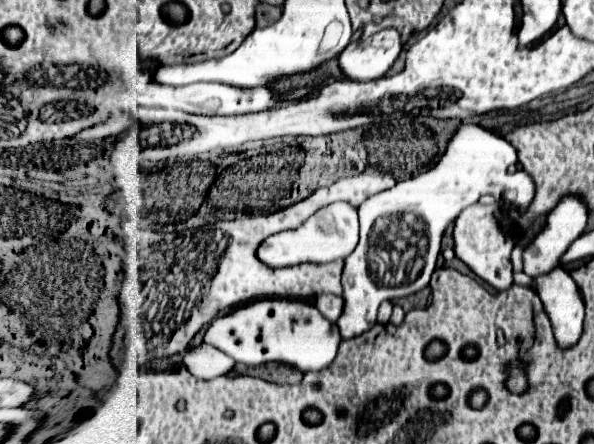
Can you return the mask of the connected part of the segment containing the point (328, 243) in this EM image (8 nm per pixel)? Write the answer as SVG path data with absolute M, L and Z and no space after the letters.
M340 201L318 209L304 225L268 237L260 247L260 261L272 267L292 267L300 263L330 263L346 259L358 245L358 213L352 205Z

